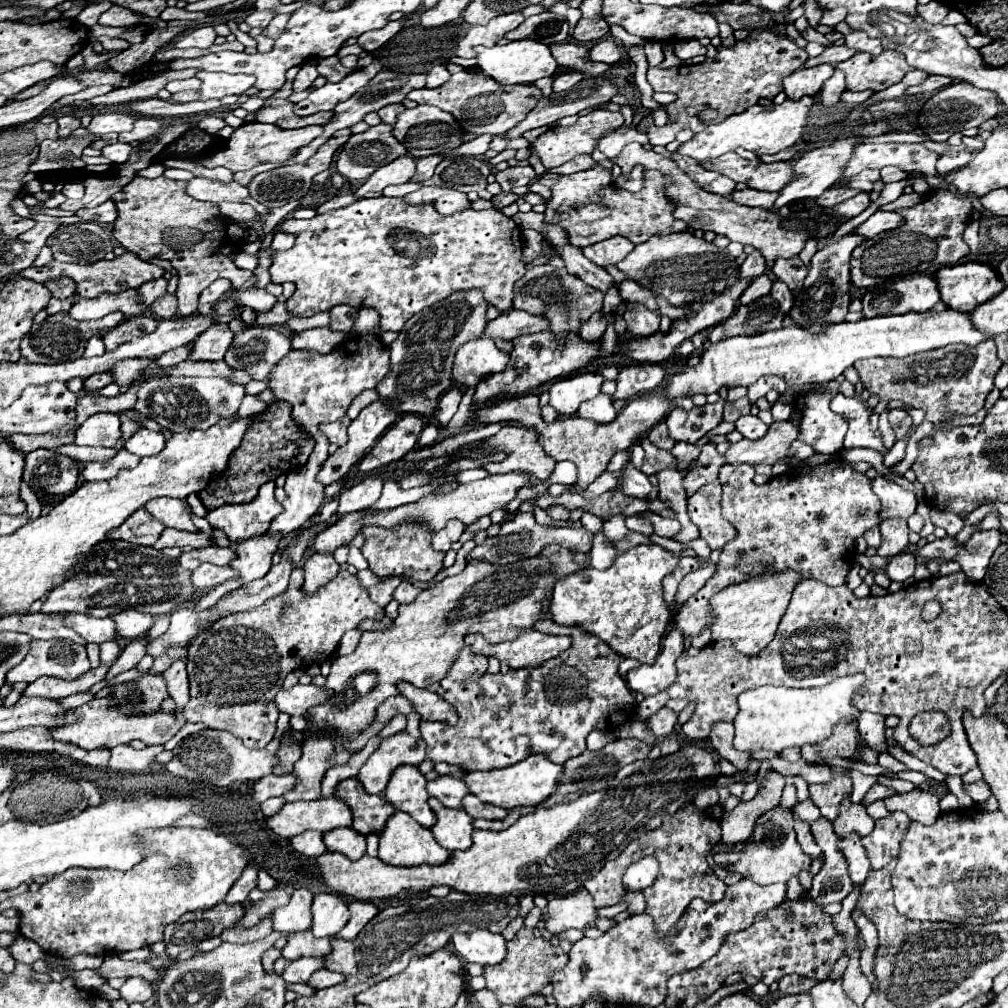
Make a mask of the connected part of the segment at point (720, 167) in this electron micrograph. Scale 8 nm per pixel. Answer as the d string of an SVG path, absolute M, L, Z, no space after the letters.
M727 153L715 161L715 165L705 165L707 169L719 171L727 177L731 177L737 183L745 183L751 189L759 191L779 191L783 185L787 185L787 179L791 179L791 163L771 163L765 165L757 159L747 161L741 159L737 153Z

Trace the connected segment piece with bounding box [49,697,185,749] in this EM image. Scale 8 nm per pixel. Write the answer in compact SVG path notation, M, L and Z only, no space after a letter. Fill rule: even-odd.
M105 697L105 699L93 699L75 709L67 709L63 715L59 715L59 719L63 719L65 725L51 727L49 735L55 741L73 743L83 749L109 749L121 743L129 743L133 739L141 739L145 745L163 745L185 723L185 721L175 719L175 715L167 715L163 709L151 715L125 715L125 713L111 713L107 707L109 707L109 699Z

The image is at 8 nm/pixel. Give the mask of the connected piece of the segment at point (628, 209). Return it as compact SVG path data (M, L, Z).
M601 165L587 171L563 175L551 187L549 207L561 211L565 219L545 219L545 221L559 223L569 233L569 241L575 247L587 247L615 235L623 235L637 245L647 241L653 235L687 231L687 225L673 217L675 207L667 203L667 197L663 193L663 175L645 173L645 181L647 181L645 189L641 189L639 193L631 193L631 191L615 189L611 185L611 173Z

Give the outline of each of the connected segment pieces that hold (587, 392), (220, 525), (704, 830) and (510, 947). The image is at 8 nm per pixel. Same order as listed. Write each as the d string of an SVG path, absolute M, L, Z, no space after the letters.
M581 371L571 377L557 379L549 385L549 405L559 413L559 417L573 417L579 405L601 391L603 377L591 371Z
M265 483L259 489L259 495L245 505L223 505L207 513L207 521L213 529L223 531L229 541L241 543L245 539L263 535L269 529L273 517L283 511L283 505L275 501L273 495L275 483Z
M687 805L679 813L667 817L667 821L663 821L661 827L647 831L643 837L633 841L615 861L605 863L605 867L595 877L585 881L585 889L593 895L597 907L615 905L621 899L621 877L623 877L625 869L631 863L635 863L647 855L657 857L657 861L661 865L659 877L655 879L655 883L649 889L643 891L643 895L647 901L647 915L653 917L657 937L663 939L663 937L667 937L669 929L673 925L677 925L677 921L683 917L683 913L687 911L689 903L695 897L713 901L713 903L723 899L727 885L715 875L715 871L705 861L707 851L711 851L719 843L719 835L721 835L719 821L711 819L707 811L699 813L699 811L695 811L693 805Z
M533 907L525 917L519 933L507 943L507 957L497 965L485 965L483 977L487 981L487 989L497 995L499 1003L519 1003L525 997L539 993L545 985L549 985L549 975L553 971L563 969L569 961L563 949L553 947L551 941L547 941L545 937L535 937L533 933L535 923L531 921L539 921L539 919L541 919L541 909Z

